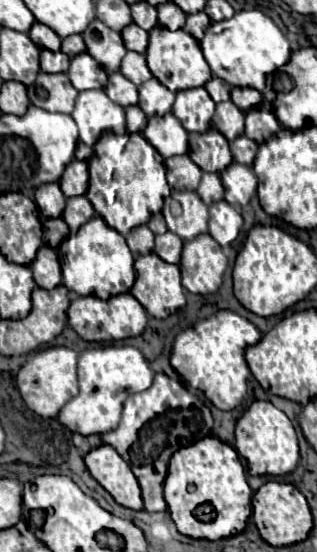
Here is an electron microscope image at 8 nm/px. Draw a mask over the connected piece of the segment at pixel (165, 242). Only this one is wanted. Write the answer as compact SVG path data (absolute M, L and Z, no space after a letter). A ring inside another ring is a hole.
M166 231L162 235L156 235L154 253L160 259L164 259L166 263L180 263L182 247L184 247L184 241L176 233L172 233L172 231Z

